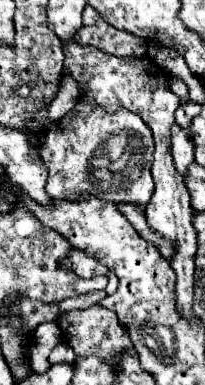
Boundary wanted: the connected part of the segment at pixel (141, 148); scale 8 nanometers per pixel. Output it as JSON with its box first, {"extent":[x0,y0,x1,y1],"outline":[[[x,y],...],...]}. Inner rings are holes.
{"extent":[40,98,154,208],"outline":[[[82,98],[64,118],[52,124],[46,136],[46,142],[42,144],[40,160],[48,170],[46,192],[48,196],[58,200],[76,200],[76,196],[82,196],[84,192],[88,192],[92,196],[98,196],[100,200],[110,200],[116,204],[132,202],[146,208],[154,192],[154,180],[150,174],[152,152],[154,152],[152,132],[138,114],[130,110],[116,110],[114,114],[110,114],[104,108],[100,108],[94,100]]]}

